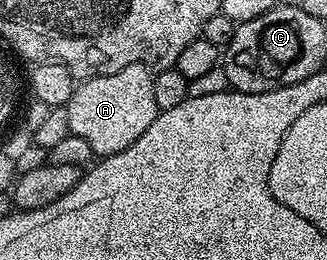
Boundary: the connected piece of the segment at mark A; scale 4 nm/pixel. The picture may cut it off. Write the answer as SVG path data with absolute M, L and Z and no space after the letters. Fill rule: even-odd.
M142 64L125 66L117 74L95 76L82 81L66 106L71 135L85 138L93 146L95 156L112 156L137 142L159 117L157 102L153 99L153 75Z

